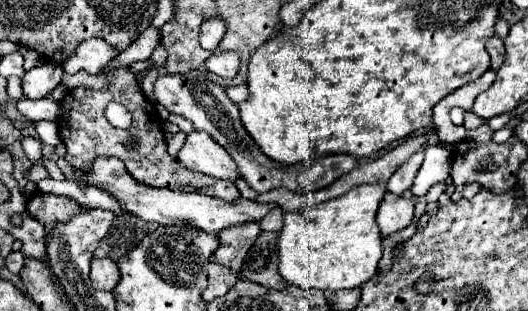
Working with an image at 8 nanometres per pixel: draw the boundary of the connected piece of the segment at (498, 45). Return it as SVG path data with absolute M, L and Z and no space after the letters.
M493 34L489 40L487 40L487 52L491 56L491 68L493 70L499 70L499 66L503 64L505 60L505 46L503 46L503 40Z

